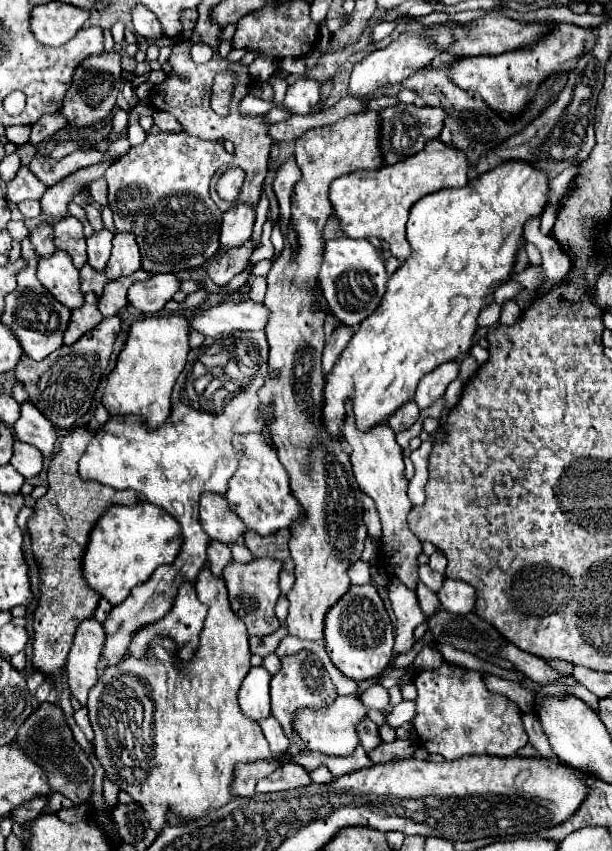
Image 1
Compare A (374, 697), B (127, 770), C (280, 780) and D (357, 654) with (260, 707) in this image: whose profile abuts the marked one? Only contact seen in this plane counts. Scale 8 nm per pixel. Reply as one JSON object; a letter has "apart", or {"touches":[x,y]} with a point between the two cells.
{"A":"apart","B":{"touches":[238,701]},"C":"apart","D":"apart"}

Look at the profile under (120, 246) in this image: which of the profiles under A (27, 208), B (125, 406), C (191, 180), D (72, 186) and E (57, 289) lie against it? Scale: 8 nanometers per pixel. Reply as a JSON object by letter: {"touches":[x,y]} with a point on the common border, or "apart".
{"A":"apart","B":"apart","C":{"touches":[136,242]},"D":"apart","E":"apart"}

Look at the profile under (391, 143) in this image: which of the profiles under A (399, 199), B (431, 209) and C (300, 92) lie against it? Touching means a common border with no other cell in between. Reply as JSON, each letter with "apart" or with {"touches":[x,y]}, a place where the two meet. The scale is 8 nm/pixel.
{"A":{"touches":[412,155]},"B":"apart","C":"apart"}

